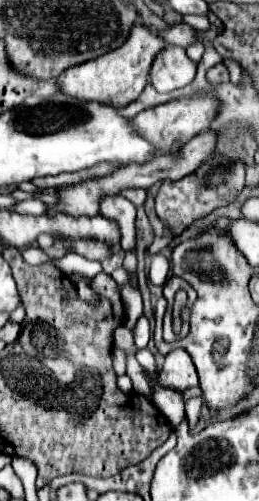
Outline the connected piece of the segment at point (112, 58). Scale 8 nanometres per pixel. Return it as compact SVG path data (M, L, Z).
M137 23L133 25L121 49L113 49L111 53L105 53L103 57L85 61L83 65L71 67L63 75L59 75L57 77L59 91L71 97L79 97L83 101L103 101L103 103L115 105L115 109L125 107L127 103L135 101L141 95L143 87L147 85L147 75L149 75L153 57L155 53L163 49L163 45L165 45L163 39L155 31Z

